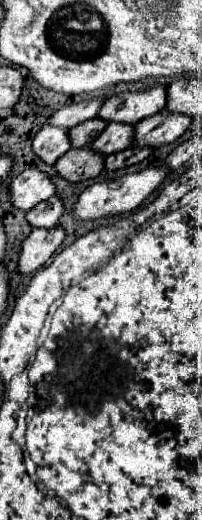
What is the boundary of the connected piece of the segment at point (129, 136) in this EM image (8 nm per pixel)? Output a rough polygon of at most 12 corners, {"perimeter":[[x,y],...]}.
{"perimeter":[[112,121],[90,147],[104,155],[134,143],[136,125]]}

